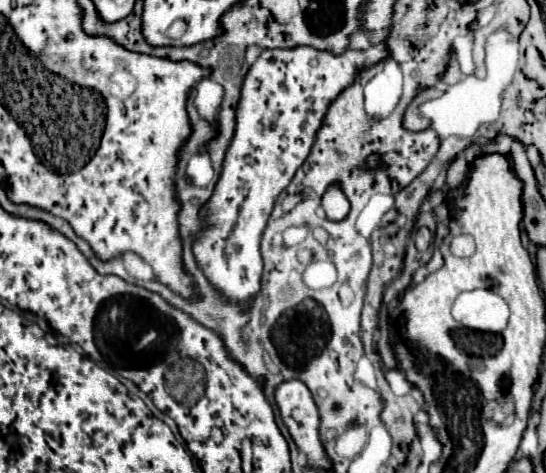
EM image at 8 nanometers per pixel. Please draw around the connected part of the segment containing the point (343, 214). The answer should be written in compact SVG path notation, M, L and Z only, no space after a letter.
M332 185L332 187L324 193L324 197L322 197L322 207L324 207L326 217L328 217L330 221L344 221L344 219L348 217L348 211L350 211L348 199L344 197L344 193L342 193L336 185Z

